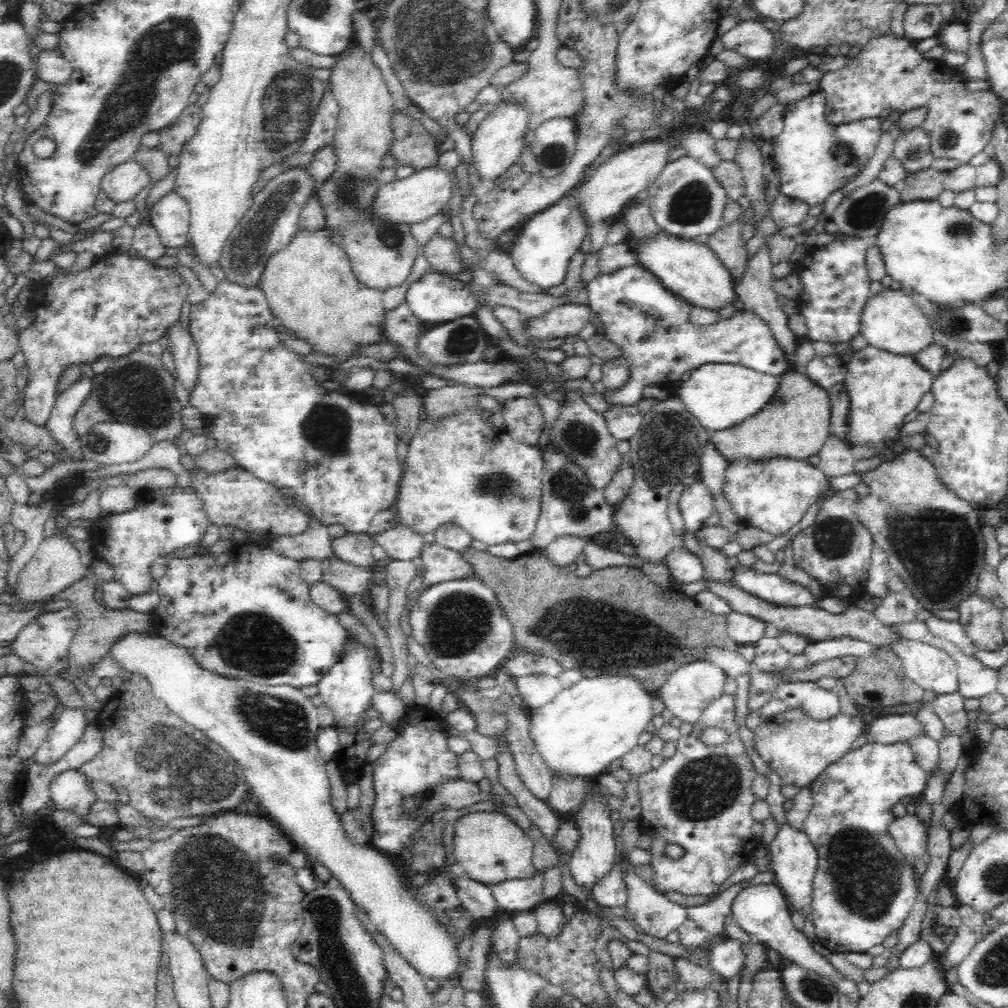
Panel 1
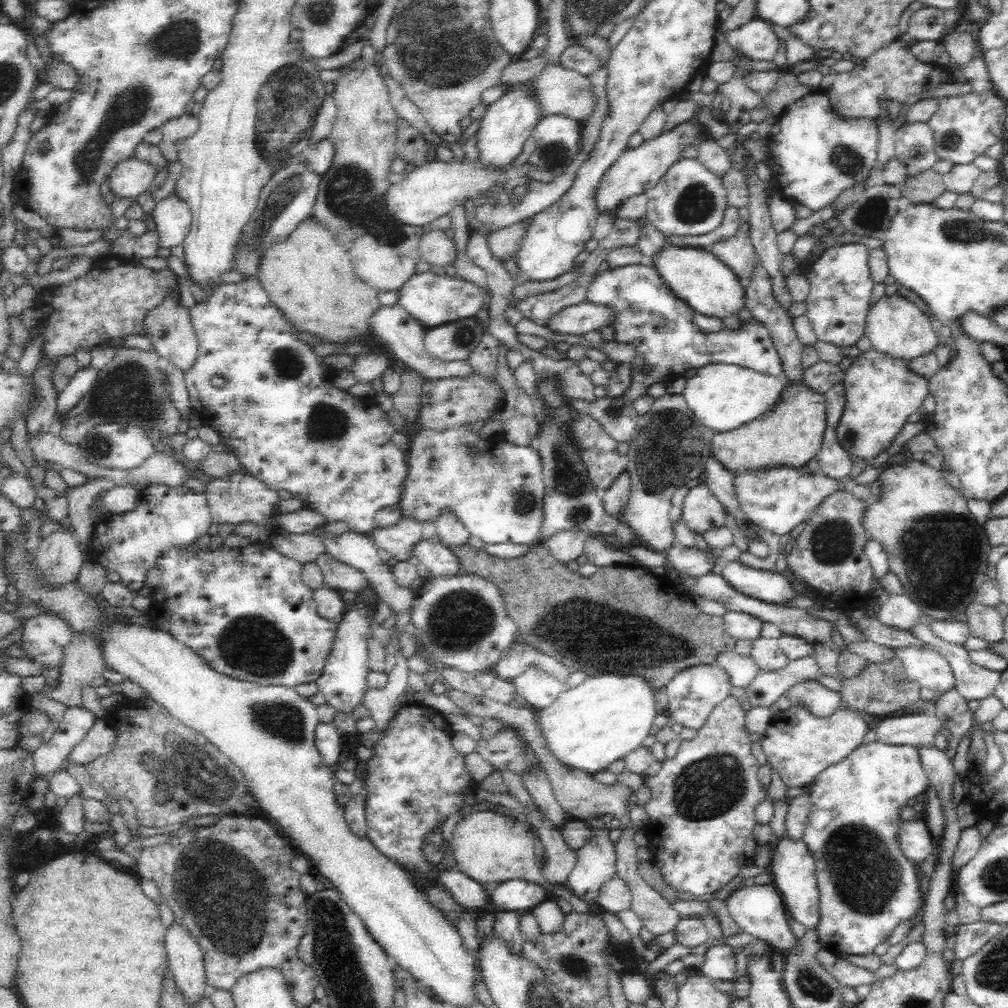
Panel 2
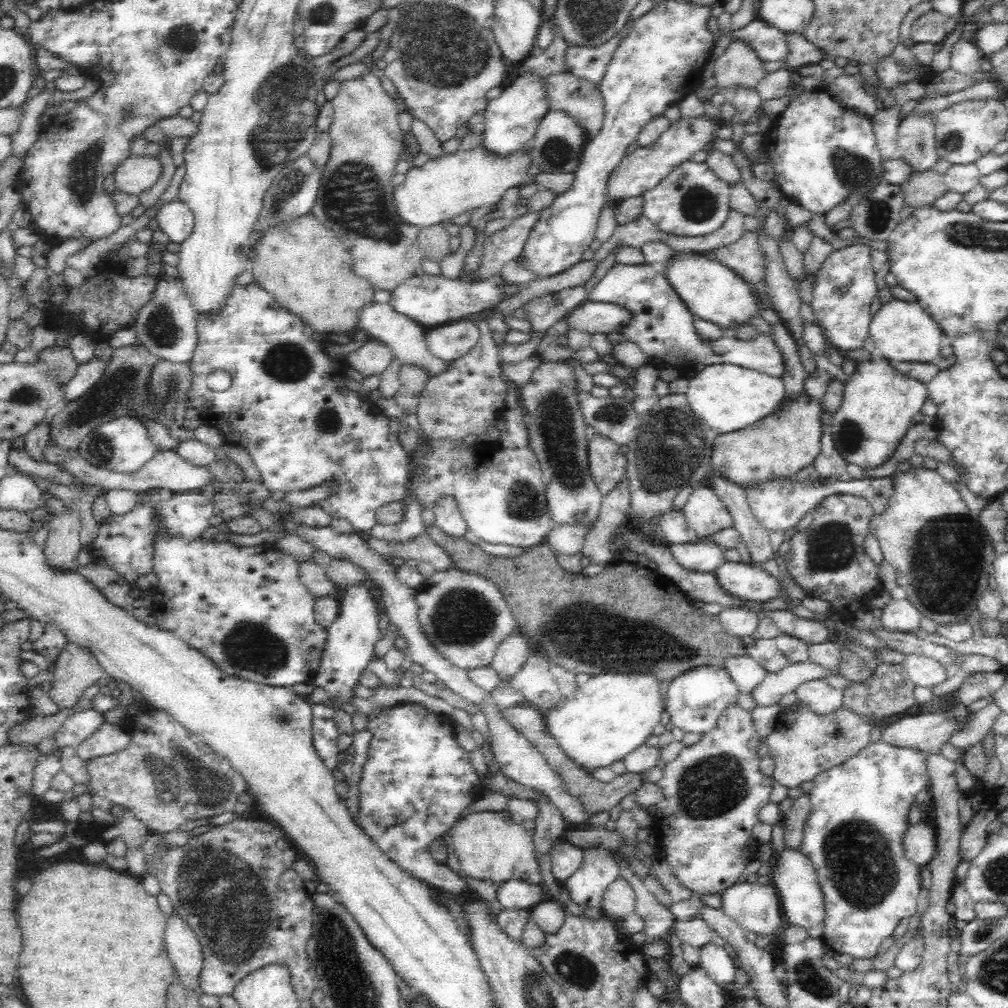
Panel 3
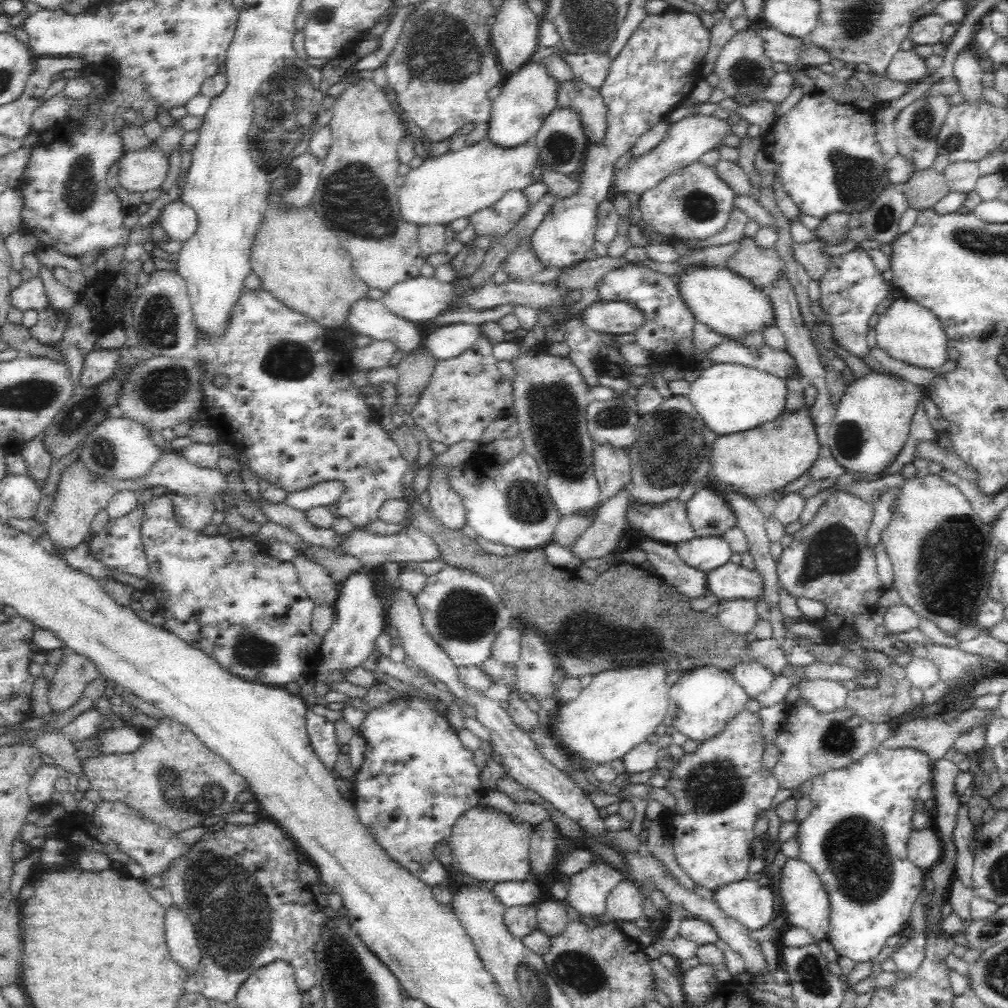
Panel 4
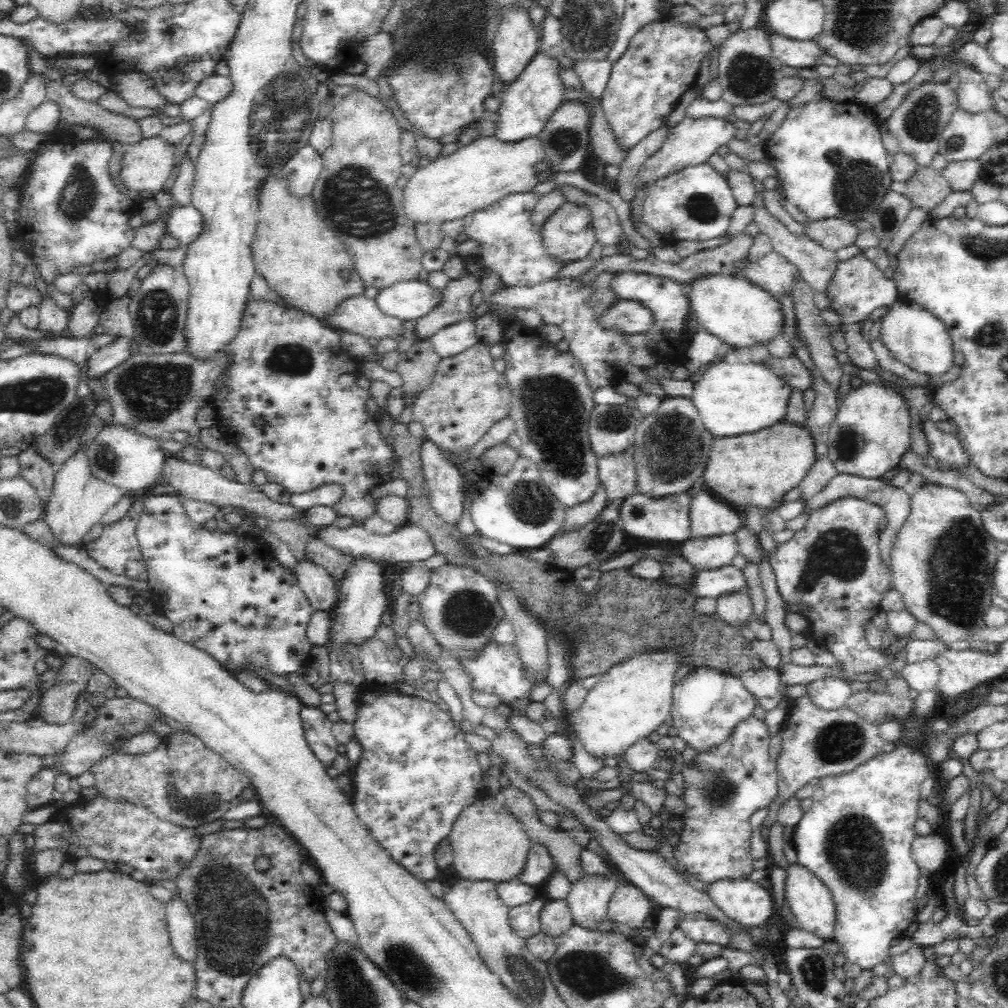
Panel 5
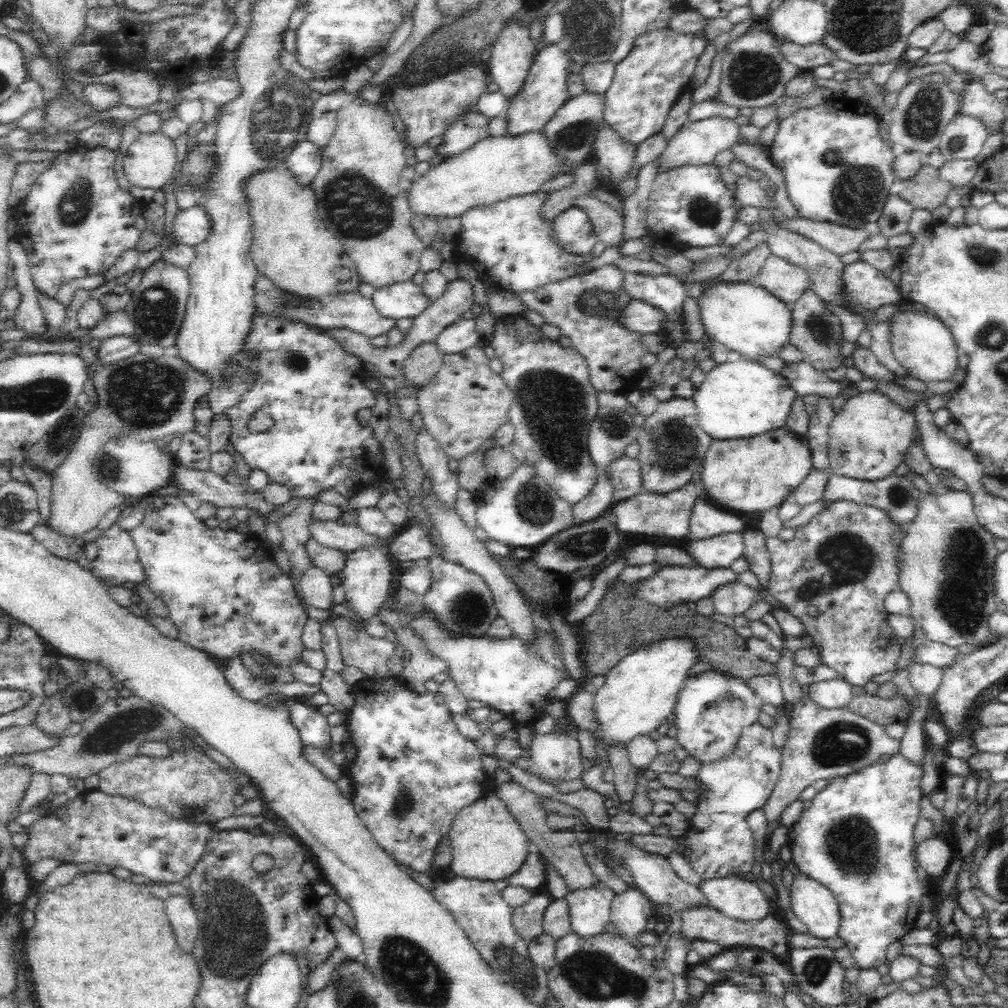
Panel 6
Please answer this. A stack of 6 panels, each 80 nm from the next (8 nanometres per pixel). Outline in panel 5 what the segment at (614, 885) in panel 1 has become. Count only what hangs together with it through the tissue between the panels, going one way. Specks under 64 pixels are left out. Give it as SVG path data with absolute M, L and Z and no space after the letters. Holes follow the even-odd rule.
M623 879L609 900L608 916L616 924L638 930L644 926L653 905L640 888Z

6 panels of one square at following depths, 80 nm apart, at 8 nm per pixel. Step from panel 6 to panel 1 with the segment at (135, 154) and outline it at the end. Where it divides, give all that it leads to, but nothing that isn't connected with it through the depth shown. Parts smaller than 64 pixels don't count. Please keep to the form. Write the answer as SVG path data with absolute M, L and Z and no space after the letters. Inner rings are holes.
M134 158L115 166L101 180L106 196L117 203L133 200L143 188L152 184L149 172Z

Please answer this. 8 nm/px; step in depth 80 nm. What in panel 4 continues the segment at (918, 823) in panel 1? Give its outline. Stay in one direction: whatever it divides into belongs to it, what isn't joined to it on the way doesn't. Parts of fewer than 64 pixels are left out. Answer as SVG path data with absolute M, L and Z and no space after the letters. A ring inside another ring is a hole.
M934 827L914 829L907 840L907 858L924 872L940 860L942 851L943 846Z

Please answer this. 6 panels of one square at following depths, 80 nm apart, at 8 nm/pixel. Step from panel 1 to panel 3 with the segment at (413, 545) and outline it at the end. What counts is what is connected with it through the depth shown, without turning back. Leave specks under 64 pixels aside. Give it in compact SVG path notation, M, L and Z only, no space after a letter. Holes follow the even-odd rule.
M409 493L407 498L410 498L411 502L406 502L405 518L401 522L388 525L377 523L367 534L388 543L409 540L425 534L420 501L415 494Z

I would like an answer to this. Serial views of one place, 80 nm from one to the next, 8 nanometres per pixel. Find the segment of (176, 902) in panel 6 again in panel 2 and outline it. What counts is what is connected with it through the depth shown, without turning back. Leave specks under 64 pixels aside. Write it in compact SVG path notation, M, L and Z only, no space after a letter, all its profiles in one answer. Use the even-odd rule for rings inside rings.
M175 920L166 929L165 950L170 975L186 1001L196 1006L208 991L203 951L188 929Z

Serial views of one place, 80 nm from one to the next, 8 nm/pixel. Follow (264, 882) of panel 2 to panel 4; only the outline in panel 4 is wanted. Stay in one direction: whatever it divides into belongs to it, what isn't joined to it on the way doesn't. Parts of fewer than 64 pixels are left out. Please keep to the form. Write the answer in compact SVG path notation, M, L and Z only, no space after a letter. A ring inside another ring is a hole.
M258 821L251 825L227 823L205 833L163 872L164 890L170 892L173 903L186 910L188 918L194 922L201 953L195 973L197 990L206 999L233 1006L244 982L256 970L276 960L287 961L294 968L296 983L302 993L323 980L316 959L316 944L322 940L326 917L315 901L311 885L300 879L297 871L300 854L296 845L289 833L274 822Z

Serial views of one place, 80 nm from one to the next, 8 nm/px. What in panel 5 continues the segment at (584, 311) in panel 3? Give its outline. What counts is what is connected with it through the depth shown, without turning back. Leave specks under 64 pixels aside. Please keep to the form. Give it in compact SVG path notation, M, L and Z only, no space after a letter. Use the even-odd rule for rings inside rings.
M620 299L599 318L604 328L619 330L628 335L642 334L653 327L652 311L636 300Z

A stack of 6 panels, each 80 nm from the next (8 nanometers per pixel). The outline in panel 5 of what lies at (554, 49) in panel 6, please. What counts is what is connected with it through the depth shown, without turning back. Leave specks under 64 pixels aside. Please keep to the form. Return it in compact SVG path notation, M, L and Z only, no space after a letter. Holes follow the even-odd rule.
M539 51L534 58L530 60L530 63L524 67L520 76L502 90L502 108L500 108L500 114L496 119L498 123L498 130L496 130L495 133L496 138L504 142L518 142L518 140L524 140L524 138L528 138L528 136L537 136L537 134L542 132L550 116L565 102L564 93L566 88L559 75L559 70L562 68L561 65L562 64L556 58L547 56Z

